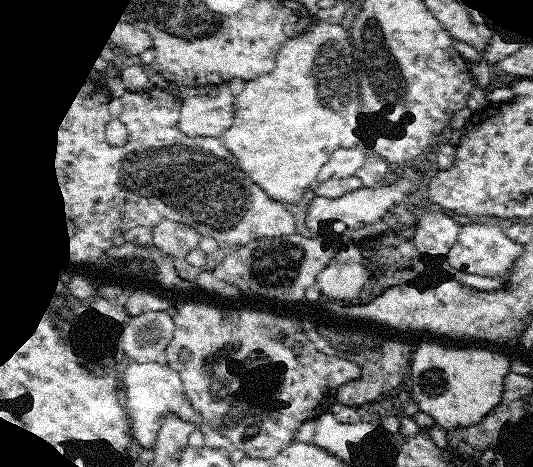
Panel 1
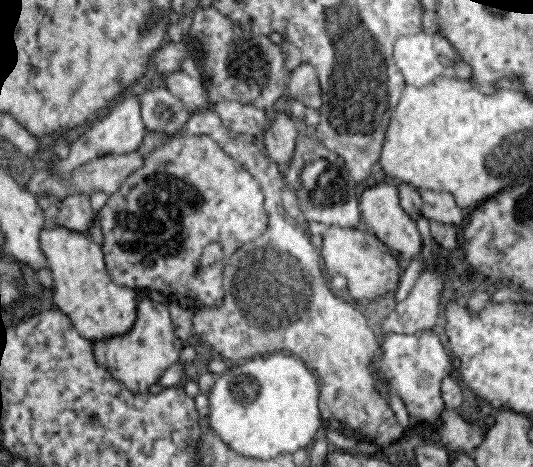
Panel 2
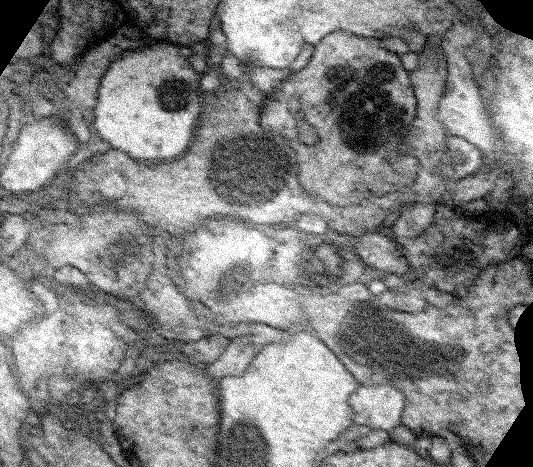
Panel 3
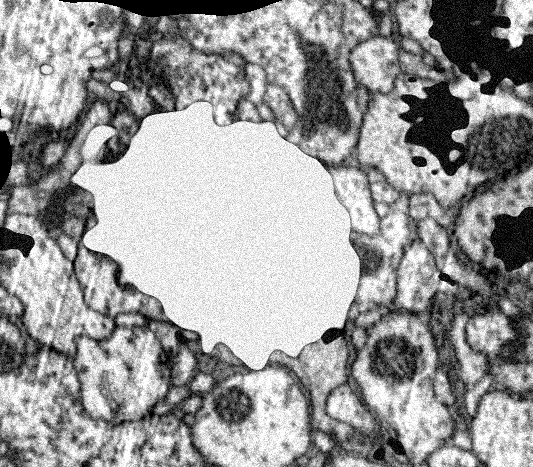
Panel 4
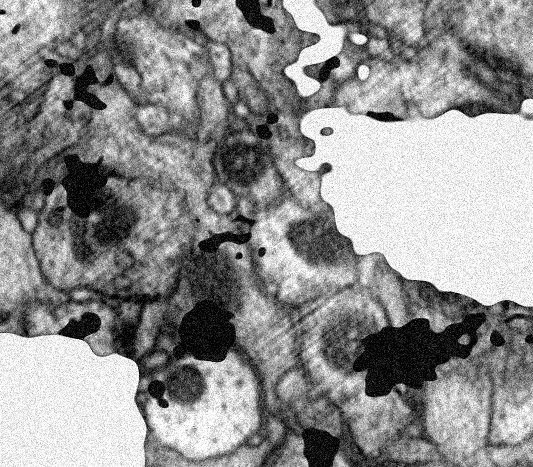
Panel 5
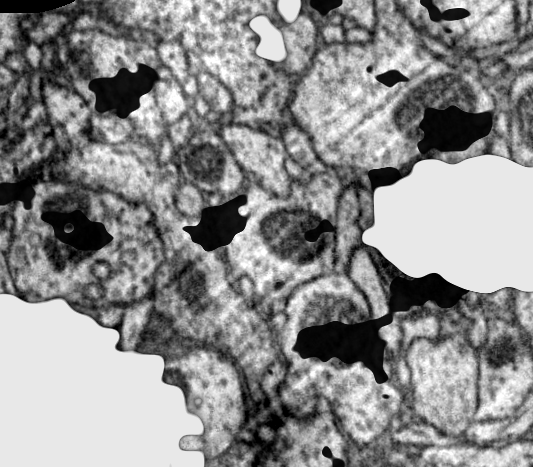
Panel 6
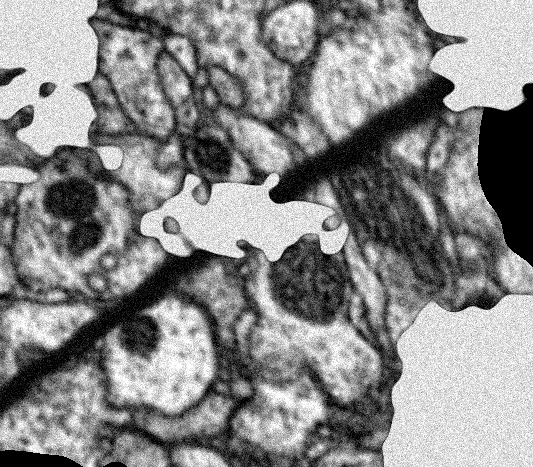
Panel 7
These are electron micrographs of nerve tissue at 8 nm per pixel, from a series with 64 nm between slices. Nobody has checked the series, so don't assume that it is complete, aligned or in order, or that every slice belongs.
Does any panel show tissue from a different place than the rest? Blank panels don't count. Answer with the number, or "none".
none

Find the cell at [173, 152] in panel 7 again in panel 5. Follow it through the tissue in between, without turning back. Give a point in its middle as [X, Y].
[212, 101]

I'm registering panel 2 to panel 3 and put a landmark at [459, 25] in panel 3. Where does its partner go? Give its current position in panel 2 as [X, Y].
[43, 173]

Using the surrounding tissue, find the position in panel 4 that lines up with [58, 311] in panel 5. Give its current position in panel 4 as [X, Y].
[102, 336]

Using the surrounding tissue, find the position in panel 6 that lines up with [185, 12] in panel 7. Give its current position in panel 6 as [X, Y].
[177, 21]

